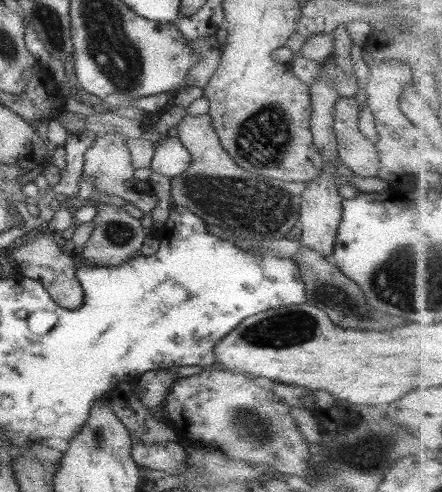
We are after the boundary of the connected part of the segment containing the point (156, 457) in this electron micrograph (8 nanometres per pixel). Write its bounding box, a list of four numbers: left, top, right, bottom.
[131,445,188,474]

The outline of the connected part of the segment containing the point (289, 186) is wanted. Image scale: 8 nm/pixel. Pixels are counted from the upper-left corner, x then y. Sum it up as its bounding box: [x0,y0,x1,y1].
[169,113,306,255]

